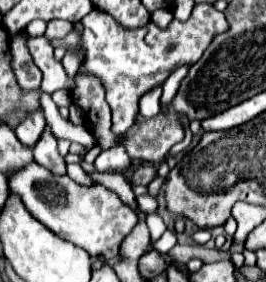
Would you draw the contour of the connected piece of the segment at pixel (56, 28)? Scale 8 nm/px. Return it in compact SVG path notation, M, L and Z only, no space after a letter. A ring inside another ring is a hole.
M50 20L48 22L48 28L46 28L46 38L62 38L62 36L66 36L68 34L68 30L72 28L72 24L70 22L66 22L66 20Z

